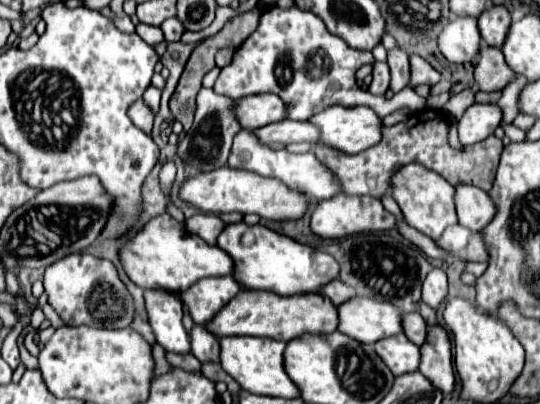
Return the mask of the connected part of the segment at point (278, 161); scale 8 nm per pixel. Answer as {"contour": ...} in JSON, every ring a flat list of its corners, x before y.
{"contour":[[239,131,239,135,235,135,233,139,233,147,231,147,231,155,229,155,229,165,235,169,245,169,245,171,253,171,261,177,273,177,283,181,289,189,303,193,311,199,331,199,333,195,341,193,341,181,339,177,327,167,323,165,315,153,289,153,285,149,281,151,271,151,267,145,259,143,255,139,255,135,251,135,251,131]]}

